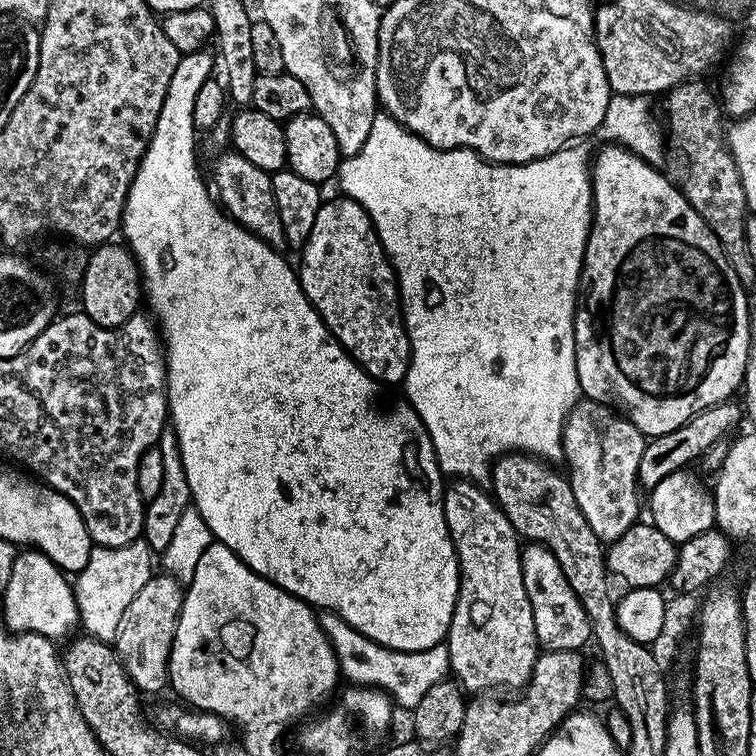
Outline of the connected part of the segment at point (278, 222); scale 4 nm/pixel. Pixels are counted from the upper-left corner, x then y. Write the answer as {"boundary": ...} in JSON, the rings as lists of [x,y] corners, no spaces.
{"boundary":[[[224,150],[217,156],[220,157],[212,164],[211,183],[214,188],[216,183],[215,191],[223,211],[271,248],[283,249],[286,245],[286,234],[282,230],[282,218],[278,218],[278,202],[274,202],[274,186],[269,172],[258,170],[258,166],[246,162],[246,158],[242,158],[242,154],[235,150]]]}

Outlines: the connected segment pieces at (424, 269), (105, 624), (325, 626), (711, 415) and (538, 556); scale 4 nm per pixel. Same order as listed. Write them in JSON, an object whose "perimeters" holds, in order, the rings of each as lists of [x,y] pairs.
{"perimeters":[[[[377,111],[374,118],[374,126],[370,126],[370,135],[366,142],[362,142],[362,150],[353,156],[346,156],[341,159],[338,181],[345,197],[349,200],[356,200],[368,212],[372,224],[376,227],[378,238],[382,242],[384,252],[392,261],[392,267],[396,269],[396,283],[400,293],[400,311],[404,317],[404,329],[408,331],[408,341],[412,347],[412,357],[408,363],[408,373],[404,375],[402,389],[406,395],[407,403],[411,404],[413,410],[418,414],[418,418],[424,423],[426,434],[430,438],[432,448],[436,451],[436,460],[440,463],[441,473],[448,478],[463,478],[473,482],[484,482],[489,479],[490,465],[497,458],[506,456],[510,452],[523,452],[531,454],[545,461],[555,461],[558,456],[558,449],[562,444],[562,425],[565,413],[560,412],[560,400],[568,396],[568,388],[564,384],[556,384],[556,340],[571,342],[574,338],[574,318],[576,317],[576,302],[578,299],[578,289],[580,287],[580,267],[584,261],[584,247],[588,241],[588,229],[592,223],[592,181],[590,179],[590,152],[580,146],[569,146],[560,148],[557,152],[552,152],[549,156],[544,156],[541,160],[528,160],[525,164],[494,164],[490,160],[485,160],[477,152],[460,150],[460,196],[456,196],[456,256],[460,256],[460,280],[464,284],[472,284],[472,300],[484,300],[484,308],[492,308],[492,316],[500,316],[500,320],[492,320],[492,324],[508,324],[508,328],[488,328],[488,320],[476,320],[476,316],[444,316],[444,272],[436,272],[436,264],[440,260],[412,260],[412,252],[408,252],[408,220],[412,220],[412,212],[420,212],[424,204],[424,196],[416,196],[420,188],[424,192],[436,192],[432,188],[432,180],[436,180],[436,164],[440,160],[452,160],[452,150],[437,150],[430,147],[422,138],[418,138],[412,132],[407,132],[405,128],[387,112]]],[[[142,538],[117,548],[93,547],[86,566],[74,576],[76,615],[87,635],[105,642],[115,641],[126,606],[134,602],[138,590],[154,575],[152,559],[154,553]]],[[[321,611],[318,616],[320,628],[332,644],[336,661],[340,664],[340,675],[345,681],[356,686],[378,688],[388,693],[397,705],[407,710],[415,710],[418,702],[426,698],[426,690],[438,682],[449,679],[450,654],[447,643],[441,642],[433,648],[417,652],[403,652],[382,646],[366,638],[350,622],[346,622],[337,612]]],[[[721,402],[713,408],[705,408],[704,411],[696,416],[691,416],[678,430],[667,432],[661,436],[651,437],[645,443],[642,462],[640,463],[640,488],[651,490],[660,479],[667,475],[687,469],[691,460],[703,457],[715,444],[721,443],[724,435],[742,420],[742,408],[739,403]]],[[[529,543],[521,551],[520,561],[526,594],[534,610],[537,645],[550,652],[575,652],[583,649],[583,644],[592,640],[592,627],[586,618],[586,610],[582,610],[578,598],[570,590],[570,582],[566,582],[566,574],[562,574],[562,566],[558,566],[558,558],[554,558],[554,554],[550,554],[550,550],[542,545]]]]}

